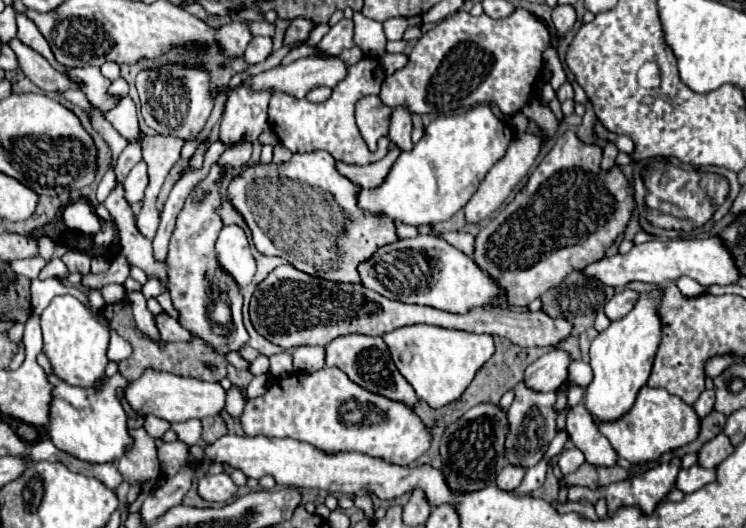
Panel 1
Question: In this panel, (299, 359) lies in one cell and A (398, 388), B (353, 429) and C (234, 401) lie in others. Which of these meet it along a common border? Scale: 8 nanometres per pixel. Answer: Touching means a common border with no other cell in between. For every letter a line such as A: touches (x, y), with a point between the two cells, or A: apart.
A: touches (325, 355)
B: touches (309, 372)
C: apart

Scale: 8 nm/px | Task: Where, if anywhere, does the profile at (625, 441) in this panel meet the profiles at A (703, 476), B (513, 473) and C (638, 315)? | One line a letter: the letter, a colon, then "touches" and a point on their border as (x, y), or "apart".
A: apart
B: apart
C: touches (626, 411)

